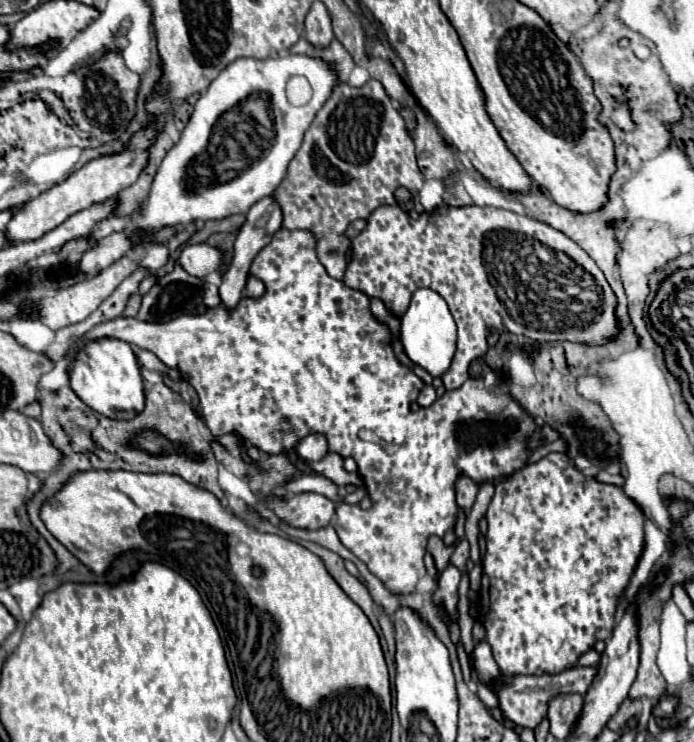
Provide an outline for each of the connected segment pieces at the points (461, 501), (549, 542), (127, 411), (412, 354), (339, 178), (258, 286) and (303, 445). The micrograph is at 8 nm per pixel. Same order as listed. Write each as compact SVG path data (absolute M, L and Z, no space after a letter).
M462 476L456 484L456 502L466 515L472 509L478 490L478 484L466 476Z
M550 452L548 456L540 458L534 464L526 464L522 470L514 472L508 476L508 480L496 482L496 492L494 498L490 502L490 508L486 512L486 520L488 520L488 532L486 532L486 554L484 554L484 562L482 562L482 588L480 594L488 594L486 602L484 602L484 616L482 616L482 624L486 628L486 640L492 648L492 656L498 664L498 668L504 674L558 674L562 670L568 670L570 666L578 664L578 658L588 652L598 640L606 640L612 636L612 630L616 626L616 608L618 602L626 590L626 586L630 584L630 578L636 570L638 558L642 556L644 550L644 514L638 508L638 504L634 504L620 486L614 484L604 484L598 482L592 476L584 476L576 466L568 464L568 456L560 454L560 452Z
M102 338L78 344L76 358L72 360L68 374L70 374L70 388L78 394L78 398L92 410L100 412L102 416L130 420L134 418L134 414L142 412L142 406L146 402L144 378L138 358L128 342Z
M420 288L412 296L412 304L408 312L402 316L400 324L400 340L408 358L422 366L430 376L442 376L454 358L456 352L456 324L444 302L444 298L428 288Z
M368 80L364 86L360 88L354 88L350 84L338 84L336 90L332 92L332 96L328 98L328 102L320 108L320 112L316 114L316 118L312 120L310 128L306 130L304 134L304 142L300 146L300 150L296 152L294 160L290 162L288 166L288 176L282 180L282 184L276 188L276 192L272 194L272 198L278 202L278 206L282 208L282 216L284 216L284 222L282 226L288 228L288 230L308 230L310 234L314 234L316 238L316 254L320 258L320 262L324 264L324 268L328 270L328 274L336 280L342 280L344 278L344 270L346 270L346 252L350 248L350 238L346 236L346 228L350 222L358 220L358 218L368 218L378 206L384 206L384 204L398 204L396 198L394 198L394 190L398 188L406 188L410 190L410 194L418 194L418 190L422 188L422 182L424 182L424 176L422 172L418 170L418 162L416 162L416 152L414 152L414 142L406 130L406 124L402 120L402 116L398 114L398 110L394 108L390 96L386 94L384 86L378 82L378 80Z
M248 276L248 282L246 282L246 290L244 290L244 294L246 294L246 296L262 296L264 292L266 292L264 282L258 280L258 278L254 278L254 276Z
M308 434L306 438L302 438L302 442L298 442L298 446L294 448L294 452L298 454L298 458L302 460L312 460L318 462L326 456L326 436L324 434Z

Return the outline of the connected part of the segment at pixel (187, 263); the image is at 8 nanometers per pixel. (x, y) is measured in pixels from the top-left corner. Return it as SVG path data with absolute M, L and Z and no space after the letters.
M192 244L180 252L178 262L188 274L204 278L208 272L218 270L222 264L222 252L208 244Z

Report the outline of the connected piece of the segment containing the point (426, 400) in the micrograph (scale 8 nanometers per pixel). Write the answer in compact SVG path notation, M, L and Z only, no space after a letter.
M424 384L424 388L420 390L420 396L418 396L418 404L420 406L430 406L434 400L436 400L434 386L432 384Z

